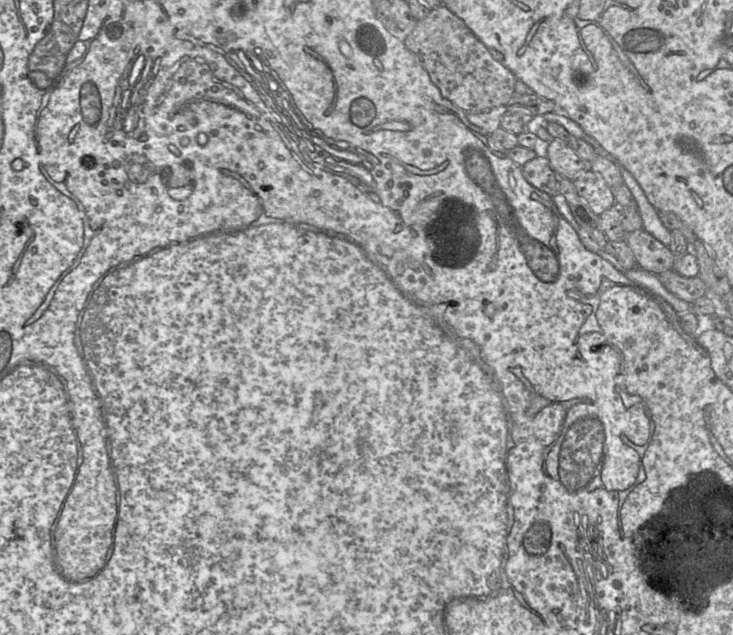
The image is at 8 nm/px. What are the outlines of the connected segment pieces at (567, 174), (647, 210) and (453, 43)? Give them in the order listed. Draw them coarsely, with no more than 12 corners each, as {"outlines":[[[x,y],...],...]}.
{"outlines":[[[562,140],[548,141],[547,158],[558,177],[571,181],[589,170]],[[620,166],[634,196],[643,228],[665,246],[671,235],[634,176]],[[446,6],[403,43],[466,113],[505,106],[516,76]]]}

